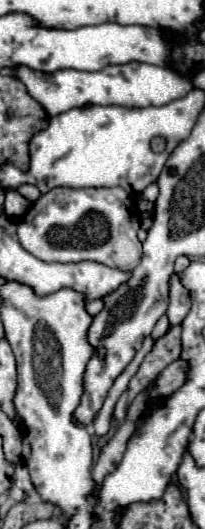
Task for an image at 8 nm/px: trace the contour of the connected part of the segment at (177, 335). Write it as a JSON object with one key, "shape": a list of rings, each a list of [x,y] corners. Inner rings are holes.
{"shape":[[[181,326],[177,328],[169,328],[165,336],[161,336],[159,340],[155,340],[155,346],[153,350],[145,356],[143,364],[139,366],[139,372],[131,378],[127,390],[123,392],[123,396],[119,398],[117,406],[115,406],[115,418],[117,422],[121,424],[125,420],[125,414],[127,414],[127,408],[131,406],[133,398],[145,390],[151,380],[157,378],[157,374],[167,366],[171,364],[173,360],[179,358],[179,352],[181,352]]]}

